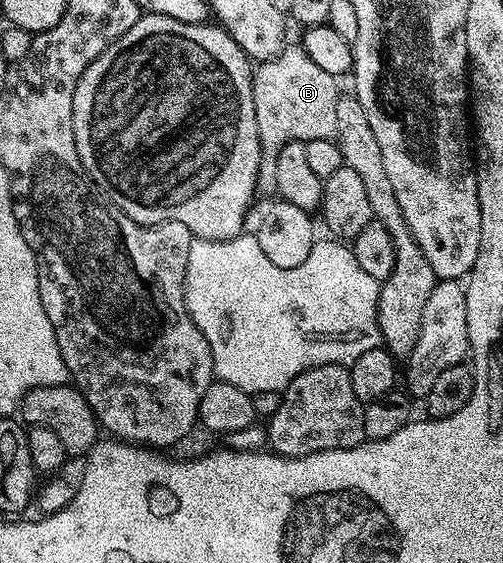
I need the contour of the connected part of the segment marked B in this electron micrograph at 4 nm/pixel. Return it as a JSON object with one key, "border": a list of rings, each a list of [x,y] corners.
{"border":[[[300,47],[283,48],[272,59],[261,62],[253,70],[254,106],[257,135],[261,141],[261,159],[256,191],[270,197],[277,192],[276,159],[288,141],[308,142],[312,139],[336,138],[336,103],[340,96],[339,82],[328,71],[316,67]]]}

